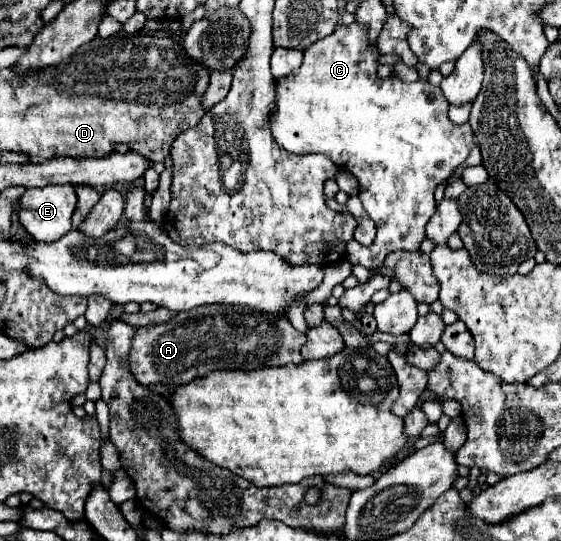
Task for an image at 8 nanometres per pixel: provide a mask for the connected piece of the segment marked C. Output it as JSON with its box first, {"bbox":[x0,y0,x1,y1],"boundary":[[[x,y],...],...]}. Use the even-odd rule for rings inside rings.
{"bbox":[268,21,472,269],"boundary":[[[358,21],[338,25],[332,35],[304,51],[300,69],[276,81],[276,101],[268,117],[270,131],[284,151],[292,155],[326,153],[338,167],[348,169],[360,181],[360,201],[374,219],[378,235],[370,249],[356,240],[349,241],[346,258],[353,265],[367,269],[382,267],[385,256],[392,251],[420,249],[426,237],[426,223],[434,213],[434,189],[466,161],[472,147],[470,125],[456,125],[448,119],[448,101],[440,93],[440,87],[436,87],[436,101],[428,97],[430,93],[424,83],[414,83],[414,89],[408,89],[408,93],[402,93],[406,89],[382,87],[384,81],[376,75],[378,57],[376,43],[368,39],[368,25]]]}

